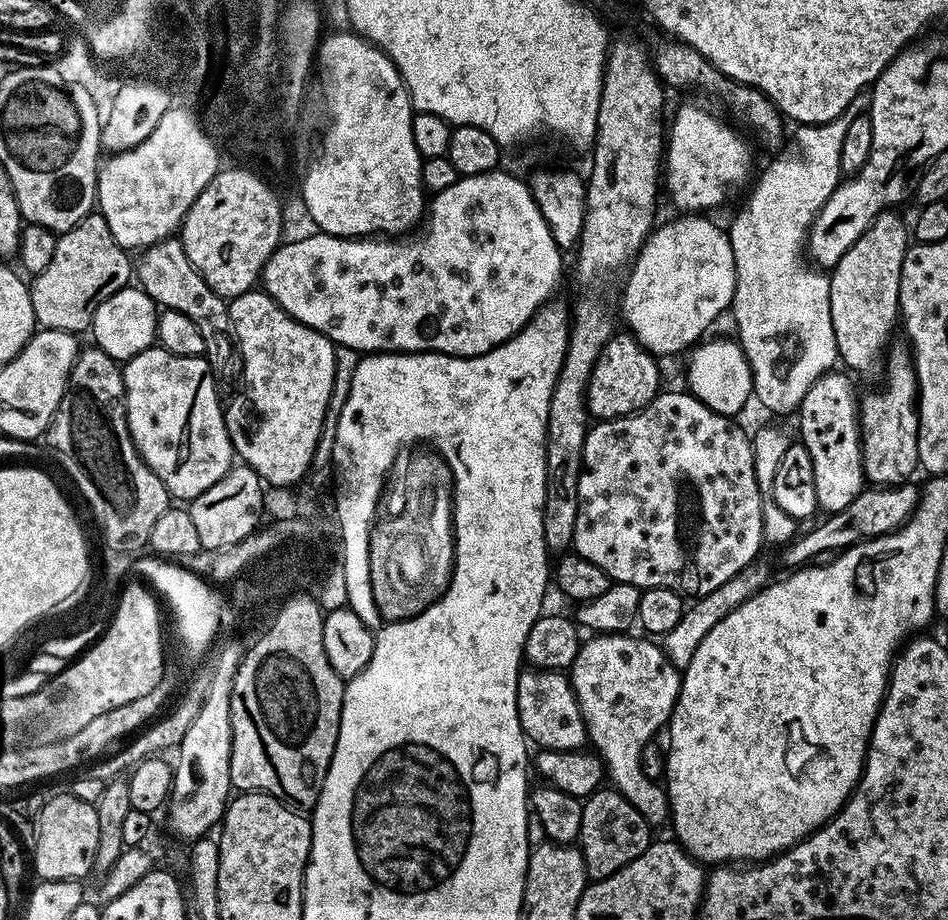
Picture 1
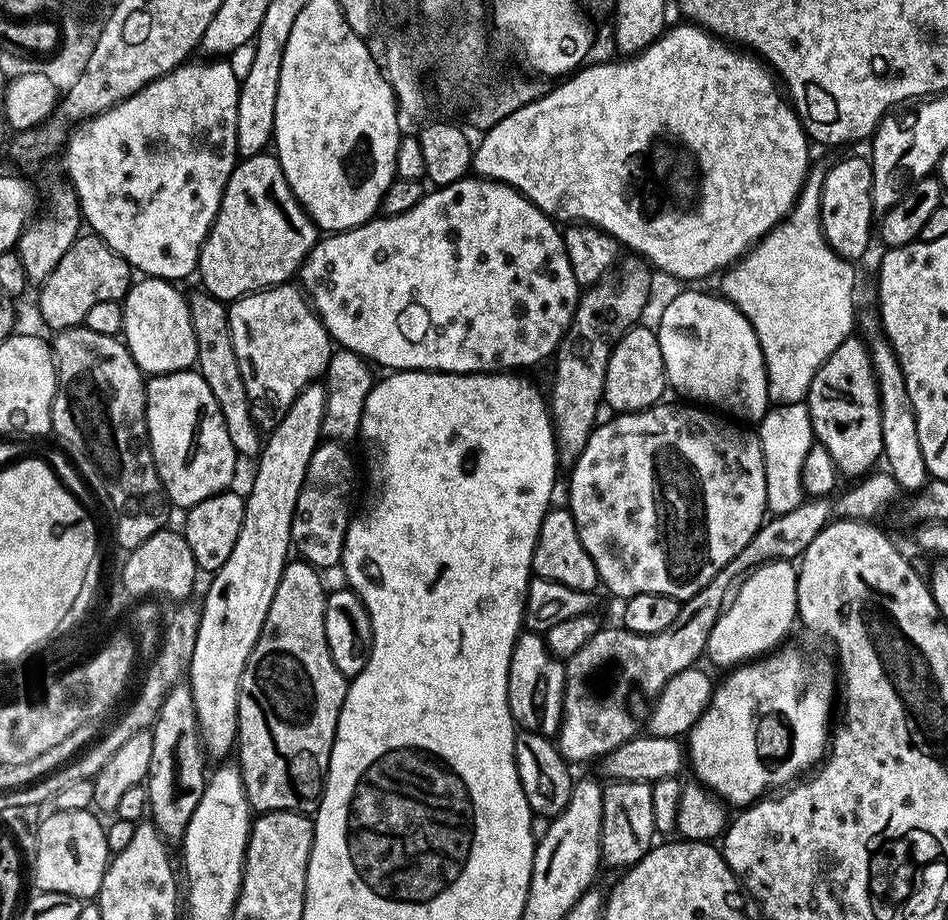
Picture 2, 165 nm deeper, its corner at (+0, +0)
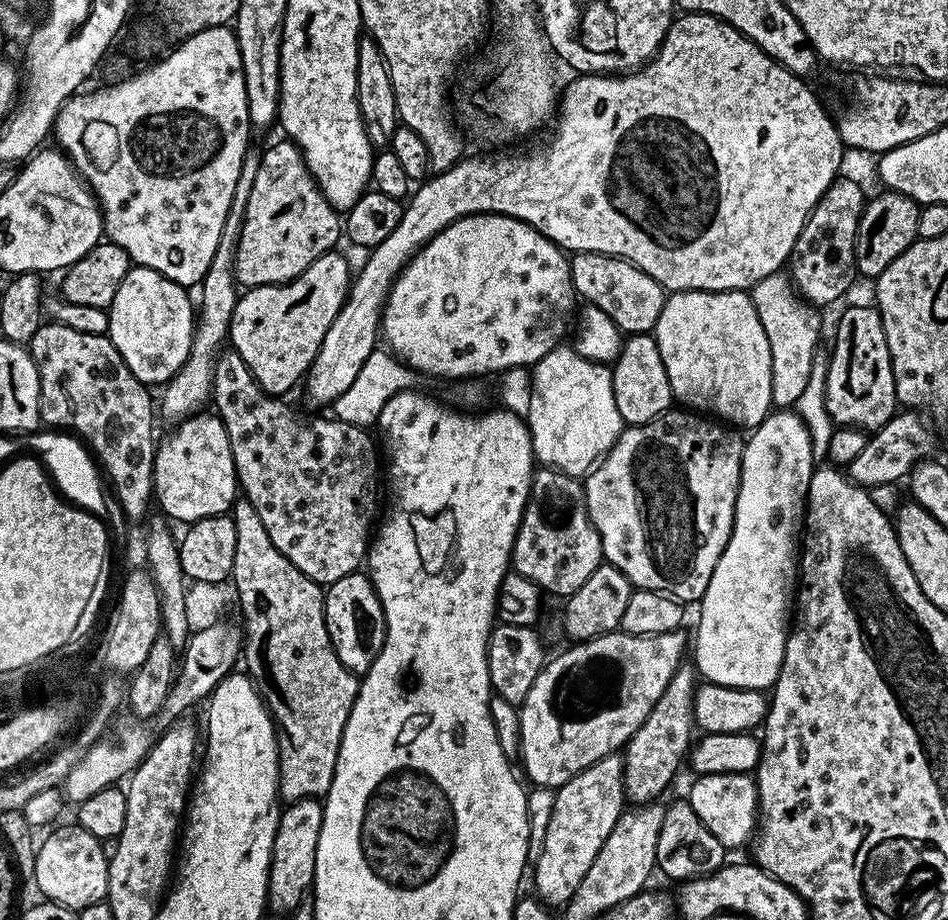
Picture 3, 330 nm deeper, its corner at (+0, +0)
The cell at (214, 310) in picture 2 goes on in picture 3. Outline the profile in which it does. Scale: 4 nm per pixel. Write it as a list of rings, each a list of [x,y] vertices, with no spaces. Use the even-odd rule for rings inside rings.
[[[234,350],[221,351],[214,362],[210,400],[213,405],[216,403],[215,415],[220,417],[222,426],[226,430],[226,438],[230,438],[230,454],[234,458],[236,483],[239,491],[242,493],[243,499],[248,500],[254,506],[258,518],[262,518],[262,526],[266,526],[266,534],[270,534],[270,542],[274,542],[274,546],[278,546],[278,550],[282,554],[286,554],[286,558],[290,558],[290,562],[294,562],[294,566],[298,566],[298,570],[302,570],[302,574],[306,574],[306,578],[310,578],[315,584],[321,586],[338,582],[338,578],[346,578],[346,574],[351,572],[361,571],[368,555],[370,537],[373,535],[374,525],[377,523],[376,503],[380,500],[382,460],[381,457],[380,460],[376,457],[376,448],[378,452],[377,441],[375,444],[367,436],[369,433],[365,429],[354,426],[350,422],[329,418],[329,420],[316,420],[313,424],[307,424],[306,421],[300,420],[299,414],[290,405],[275,404],[272,401],[275,399],[264,391],[263,386],[257,382],[252,371],[246,366],[244,359]]]

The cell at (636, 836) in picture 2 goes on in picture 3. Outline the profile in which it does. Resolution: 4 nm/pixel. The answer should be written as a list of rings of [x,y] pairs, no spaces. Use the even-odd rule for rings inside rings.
[[[685,662],[670,678],[670,686],[662,690],[662,698],[654,702],[654,710],[638,726],[638,730],[628,739],[622,749],[624,762],[624,794],[633,805],[650,804],[661,799],[668,783],[676,776],[680,763],[685,763],[693,743],[694,702],[698,687],[698,673],[691,663]]]

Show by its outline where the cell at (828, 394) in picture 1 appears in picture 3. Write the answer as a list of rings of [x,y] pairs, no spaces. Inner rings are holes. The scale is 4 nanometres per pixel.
[[[856,304],[846,309],[836,324],[836,341],[830,347],[830,366],[826,374],[826,410],[833,425],[862,428],[869,434],[886,426],[886,422],[897,415],[890,346],[886,346],[880,309],[875,306],[867,308]]]

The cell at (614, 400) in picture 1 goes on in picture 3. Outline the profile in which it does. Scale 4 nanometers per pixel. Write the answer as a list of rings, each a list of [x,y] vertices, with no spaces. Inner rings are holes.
[[[632,334],[623,341],[616,360],[611,365],[614,403],[625,425],[649,424],[673,407],[674,397],[658,342],[652,334]]]

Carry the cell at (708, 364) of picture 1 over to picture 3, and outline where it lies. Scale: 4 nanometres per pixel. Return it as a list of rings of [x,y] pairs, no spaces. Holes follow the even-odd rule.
[[[747,291],[671,293],[662,306],[654,335],[670,378],[673,397],[684,403],[681,405],[701,414],[711,414],[744,430],[758,427],[769,416],[774,404],[770,342],[766,342],[766,330],[762,330],[762,322],[758,322],[752,297]]]

